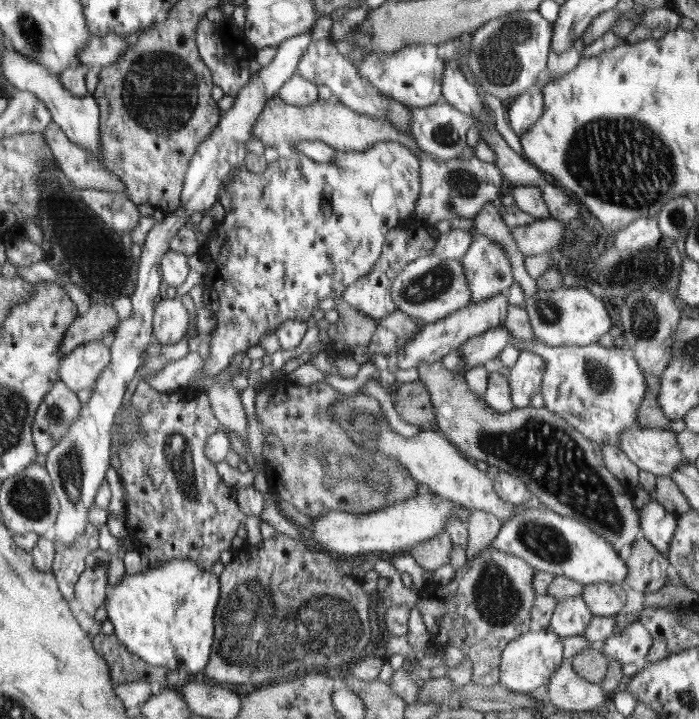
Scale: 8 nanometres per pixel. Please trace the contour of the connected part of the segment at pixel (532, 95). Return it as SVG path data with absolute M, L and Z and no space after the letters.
M534 83L513 103L507 105L506 116L510 122L510 126L515 133L520 136L524 131L528 131L534 121L538 121L543 113L543 97L542 91Z

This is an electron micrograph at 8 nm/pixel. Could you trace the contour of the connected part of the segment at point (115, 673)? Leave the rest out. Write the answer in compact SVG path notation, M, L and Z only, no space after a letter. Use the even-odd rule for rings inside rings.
M98 633L94 637L94 648L108 662L110 676L114 682L118 682L118 685L146 681L150 684L153 695L158 695L169 687L166 666L148 664L138 654L130 652L114 633L110 635Z

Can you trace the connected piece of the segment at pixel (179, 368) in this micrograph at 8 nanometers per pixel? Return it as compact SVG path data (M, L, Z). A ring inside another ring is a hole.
M190 351L186 356L166 363L164 369L152 373L146 382L159 393L172 393L178 388L188 388L196 369L201 368L203 362L198 351Z

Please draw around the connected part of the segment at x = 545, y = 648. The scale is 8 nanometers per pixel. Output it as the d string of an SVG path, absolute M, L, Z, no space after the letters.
M534 626L525 634L505 646L501 654L500 685L516 694L530 693L550 681L550 675L560 667L565 658L565 647L562 646L562 637L554 630L546 627Z

